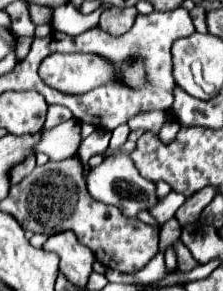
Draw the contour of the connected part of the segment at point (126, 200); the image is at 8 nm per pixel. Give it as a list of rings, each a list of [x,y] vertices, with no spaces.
[[[116,153],[114,157],[104,159],[102,165],[92,167],[88,173],[88,191],[90,191],[90,187],[92,187],[92,197],[96,201],[114,205],[128,217],[136,217],[138,211],[150,209],[158,201],[156,193],[154,193],[154,183],[140,177],[140,173],[132,165],[128,153]]]

